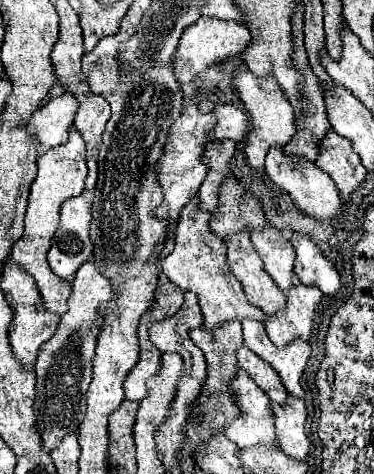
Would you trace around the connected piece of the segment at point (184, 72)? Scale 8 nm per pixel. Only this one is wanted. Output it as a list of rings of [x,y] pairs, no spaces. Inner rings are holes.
[[[199,18],[195,24],[185,28],[185,32],[179,40],[175,60],[173,60],[175,76],[181,84],[191,82],[209,66],[241,54],[249,44],[251,44],[251,34],[243,24],[237,24],[233,20],[203,20],[203,18]]]

